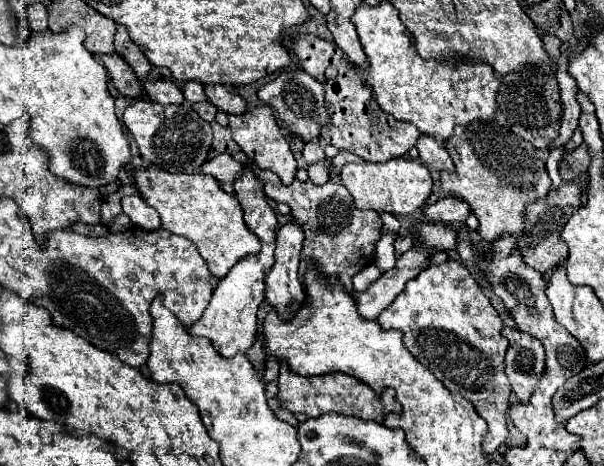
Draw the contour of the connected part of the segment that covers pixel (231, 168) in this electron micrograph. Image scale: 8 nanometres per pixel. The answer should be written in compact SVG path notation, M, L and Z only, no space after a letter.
M224 153L224 155L214 157L212 161L206 161L202 165L202 173L212 175L226 193L232 193L232 183L236 179L236 175L242 173L242 165Z

